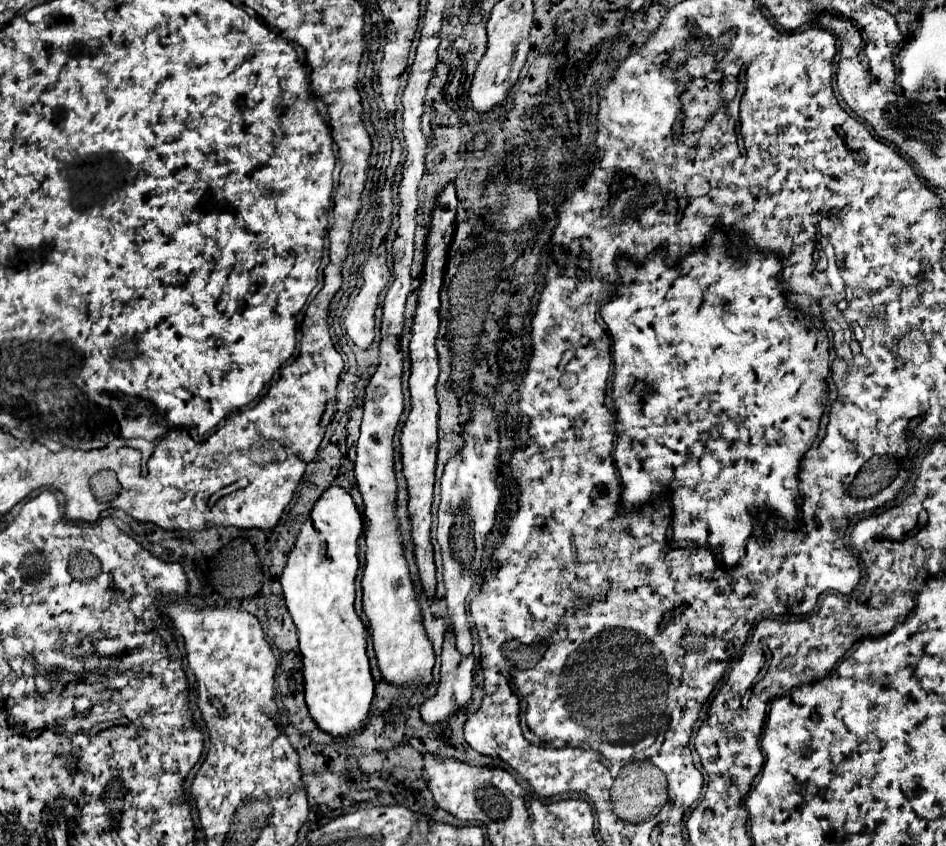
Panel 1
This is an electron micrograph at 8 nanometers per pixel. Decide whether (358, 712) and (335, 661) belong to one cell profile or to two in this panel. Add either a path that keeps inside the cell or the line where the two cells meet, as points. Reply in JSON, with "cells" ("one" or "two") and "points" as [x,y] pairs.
{"cells":"one","points":[[342,686]]}

